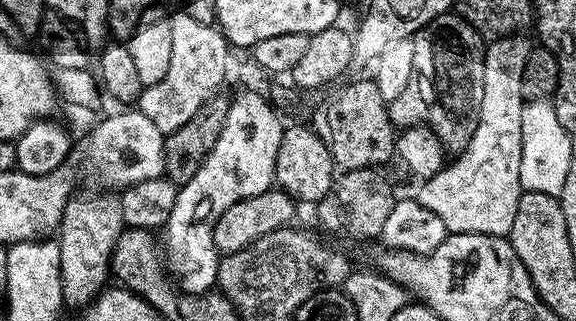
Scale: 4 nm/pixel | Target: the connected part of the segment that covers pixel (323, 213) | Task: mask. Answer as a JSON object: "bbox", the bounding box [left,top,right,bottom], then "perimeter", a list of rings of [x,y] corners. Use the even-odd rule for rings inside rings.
{"bbox":[316,168,395,238],"perimeter":[[[376,168],[342,172],[334,180],[331,191],[327,191],[327,195],[316,202],[318,223],[337,233],[350,233],[353,237],[380,238],[383,223],[387,223],[387,215],[391,215],[393,210],[395,196],[389,190],[388,183],[377,173],[380,172]]]}

